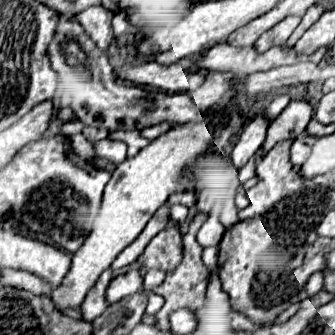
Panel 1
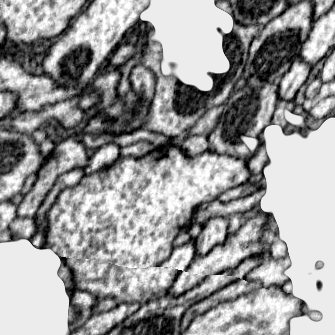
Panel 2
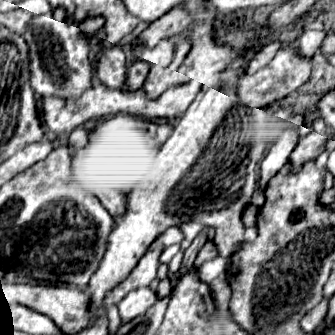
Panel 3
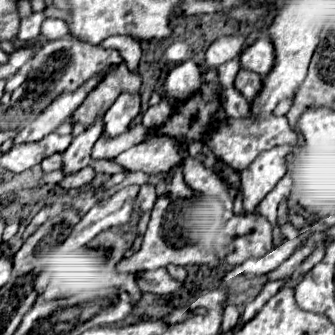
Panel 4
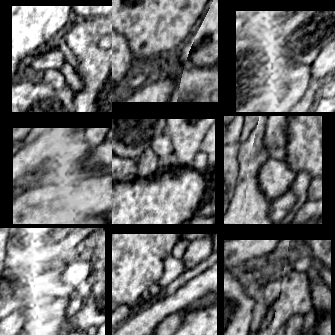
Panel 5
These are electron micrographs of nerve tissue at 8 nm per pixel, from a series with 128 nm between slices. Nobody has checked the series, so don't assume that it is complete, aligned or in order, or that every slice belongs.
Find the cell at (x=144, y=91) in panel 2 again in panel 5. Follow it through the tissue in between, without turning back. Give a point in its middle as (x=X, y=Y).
(x=55, y=79)

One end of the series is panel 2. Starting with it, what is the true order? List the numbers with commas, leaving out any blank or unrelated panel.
2, 5, 4, 1, 3

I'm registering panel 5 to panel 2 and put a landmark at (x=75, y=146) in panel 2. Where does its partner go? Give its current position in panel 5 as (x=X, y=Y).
(x=308, y=274)

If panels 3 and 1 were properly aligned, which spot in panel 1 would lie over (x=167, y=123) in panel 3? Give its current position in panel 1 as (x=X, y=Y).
(x=171, y=105)

